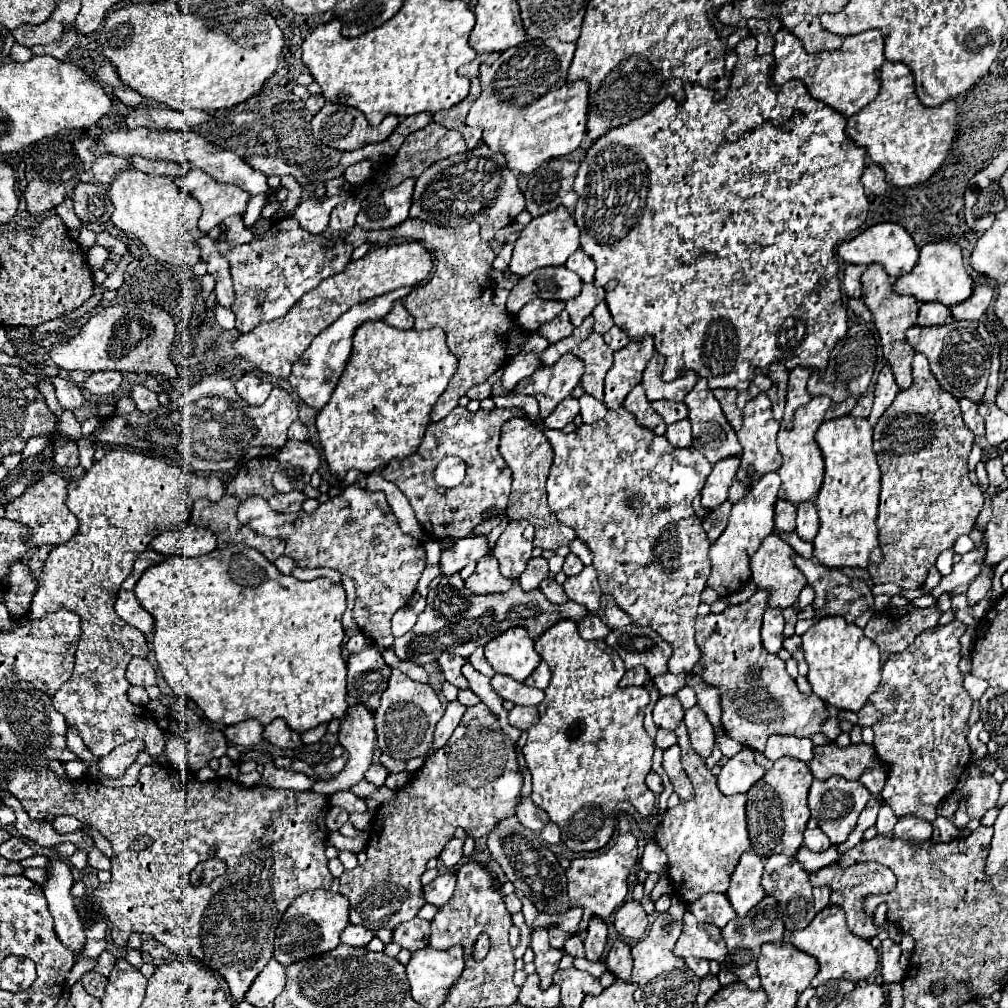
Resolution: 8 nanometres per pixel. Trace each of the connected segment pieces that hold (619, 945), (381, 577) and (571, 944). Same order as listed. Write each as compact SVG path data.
M615 940L611 942L611 950L607 954L607 970L611 974L615 974L615 978L619 980L625 980L629 982L629 976L631 976L631 948L627 944L623 944L621 940Z
M351 484L339 496L331 498L325 504L319 504L313 512L295 512L295 514L281 514L265 502L261 496L247 498L237 512L237 518L253 528L257 534L271 536L271 538L285 538L285 554L293 558L301 568L319 568L327 566L341 574L355 578L357 582L357 600L353 608L353 618L357 626L371 638L377 646L393 646L391 634L391 618L393 614L403 608L413 592L417 590L417 582L425 570L425 548L419 540L411 538L409 534L401 532L395 514L391 512L387 498L383 492L367 492L359 484Z
M571 936L565 946L563 946L563 952L573 956L573 958L583 958L585 956L585 950L583 950L583 942L579 936Z

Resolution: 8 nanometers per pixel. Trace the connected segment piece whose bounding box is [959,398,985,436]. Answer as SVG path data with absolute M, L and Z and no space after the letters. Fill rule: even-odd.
M961 398L959 404L961 404L961 416L963 416L965 424L969 426L969 430L975 436L983 436L985 434L985 424L983 424L983 418L979 416L979 412L977 412L977 404L969 402L967 398Z

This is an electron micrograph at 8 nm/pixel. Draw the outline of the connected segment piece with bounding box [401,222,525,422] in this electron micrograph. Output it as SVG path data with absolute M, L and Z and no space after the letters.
M403 222L401 230L407 230L403 232L405 238L425 244L433 256L435 272L429 282L405 298L403 306L415 318L417 330L439 326L447 336L449 350L459 360L459 368L447 390L439 396L431 410L431 422L439 422L457 406L459 398L465 396L469 388L485 382L497 368L505 366L505 362L517 354L517 348L525 342L525 334L519 328L517 318L507 314L503 306L495 306L491 300L495 284L487 272L493 264L495 252L485 240L481 240L479 226L475 222L463 228L441 228L427 222L413 226L415 228L407 228Z

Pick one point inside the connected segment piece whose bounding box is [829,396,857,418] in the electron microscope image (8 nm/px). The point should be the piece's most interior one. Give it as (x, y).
(844, 408)

